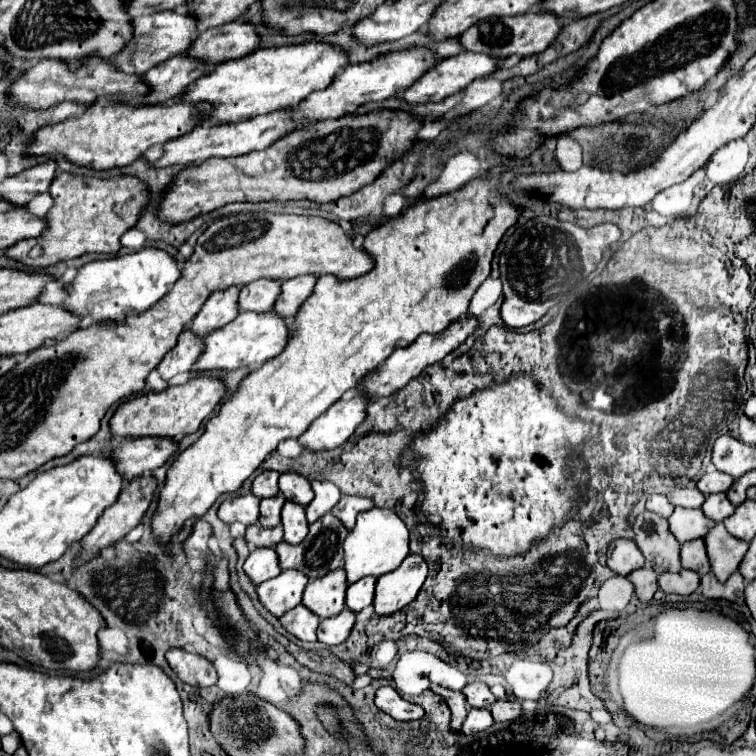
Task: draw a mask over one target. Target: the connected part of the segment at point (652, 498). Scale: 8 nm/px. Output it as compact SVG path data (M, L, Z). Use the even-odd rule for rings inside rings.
M650 494L648 500L646 500L646 510L652 510L652 512L658 512L662 516L670 516L674 506L668 504L668 498L664 494Z

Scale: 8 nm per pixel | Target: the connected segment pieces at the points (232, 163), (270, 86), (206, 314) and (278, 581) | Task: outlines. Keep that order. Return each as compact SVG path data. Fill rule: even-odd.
M372 110L366 114L342 116L336 120L320 120L308 128L294 130L268 146L266 150L256 150L244 156L230 158L210 158L202 164L194 164L176 176L176 182L168 188L166 198L160 206L160 218L172 224L186 222L194 216L212 212L230 202L262 202L262 200L300 200L308 198L314 202L332 202L336 198L354 194L356 190L372 184L376 176L390 166L394 160L402 158L418 142L418 130L422 120L404 110ZM266 160L274 162L274 170L266 170Z
M300 42L276 48L258 48L256 52L218 64L212 72L196 80L186 102L210 102L212 114L210 122L240 122L254 118L258 114L268 114L280 108L294 108L310 92L324 90L334 80L334 76L348 66L348 52L336 44L326 42Z
M226 288L224 292L212 292L212 296L208 296L198 316L192 320L190 324L192 332L196 332L198 336L206 336L208 332L232 322L240 312L240 308L236 308L238 294L240 288Z
M282 570L276 578L258 584L258 598L274 616L280 618L286 610L300 604L306 584L308 576L304 576L304 572Z

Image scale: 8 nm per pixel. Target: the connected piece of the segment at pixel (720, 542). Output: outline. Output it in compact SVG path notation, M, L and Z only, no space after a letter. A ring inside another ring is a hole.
M716 524L704 536L704 542L706 542L706 552L712 564L712 572L716 574L720 582L726 582L730 574L740 566L748 550L748 542L728 534L728 530L722 524Z

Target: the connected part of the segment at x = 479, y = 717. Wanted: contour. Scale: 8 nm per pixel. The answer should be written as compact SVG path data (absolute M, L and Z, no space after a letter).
M472 708L468 712L468 716L466 716L460 732L464 732L464 734L478 734L478 732L484 732L486 728L490 728L492 724L494 724L494 718L492 718L490 710L486 710L486 708L474 710Z

